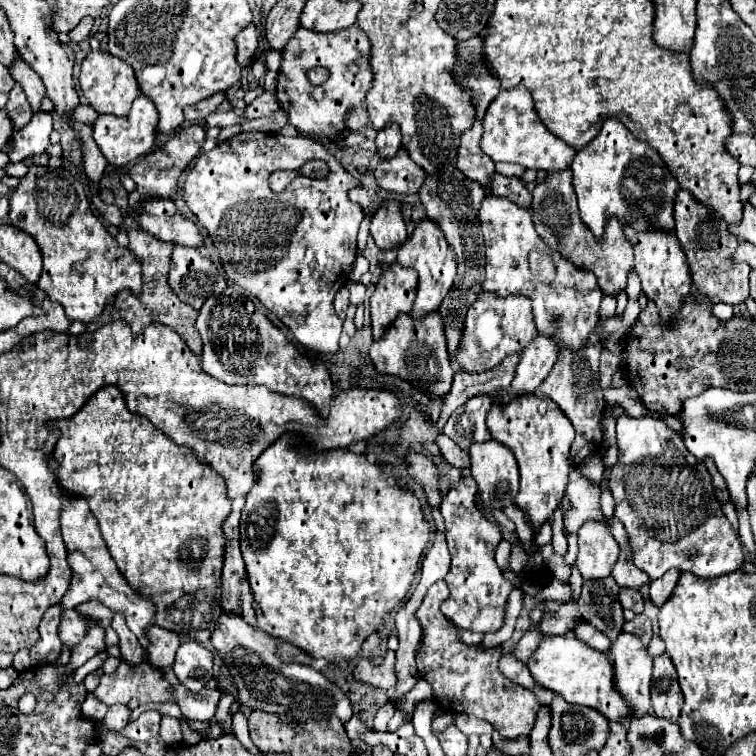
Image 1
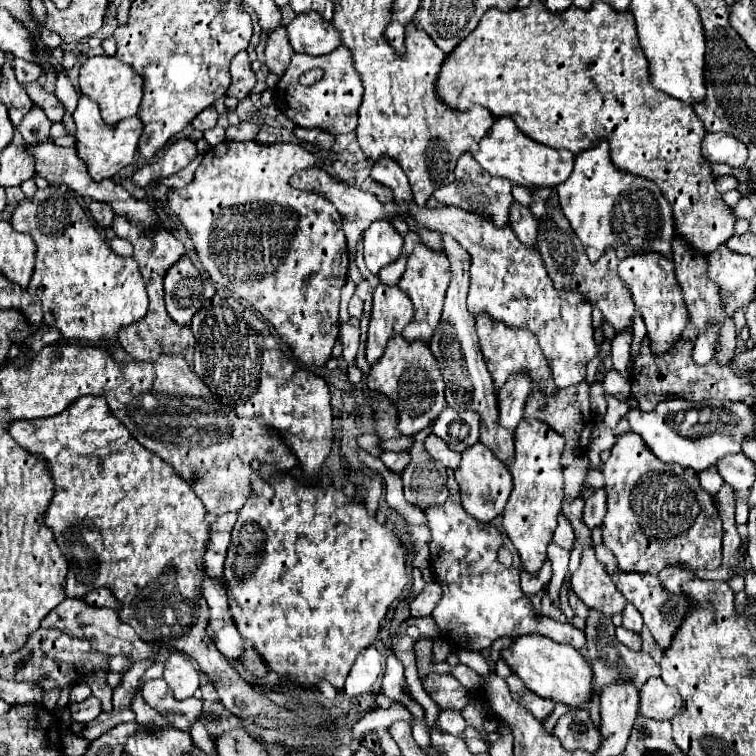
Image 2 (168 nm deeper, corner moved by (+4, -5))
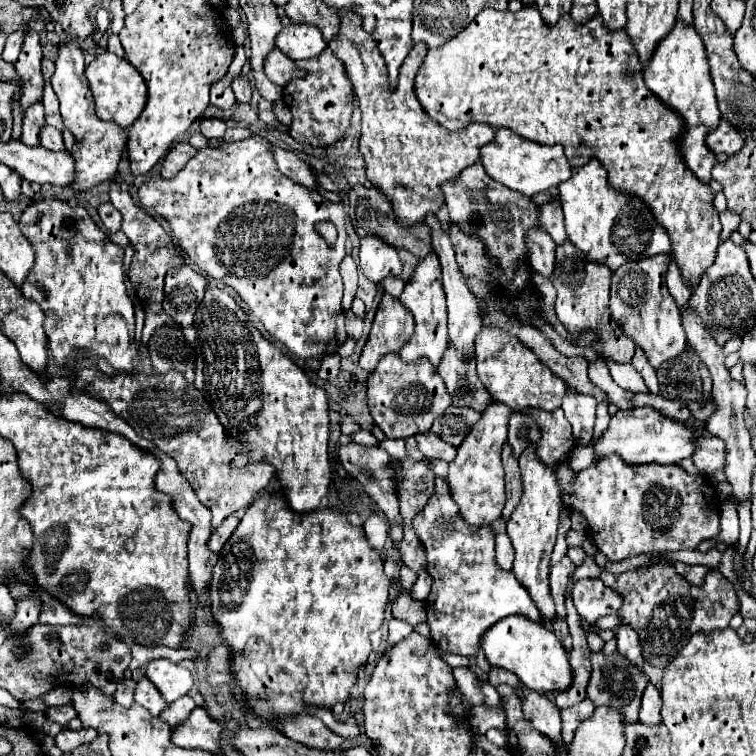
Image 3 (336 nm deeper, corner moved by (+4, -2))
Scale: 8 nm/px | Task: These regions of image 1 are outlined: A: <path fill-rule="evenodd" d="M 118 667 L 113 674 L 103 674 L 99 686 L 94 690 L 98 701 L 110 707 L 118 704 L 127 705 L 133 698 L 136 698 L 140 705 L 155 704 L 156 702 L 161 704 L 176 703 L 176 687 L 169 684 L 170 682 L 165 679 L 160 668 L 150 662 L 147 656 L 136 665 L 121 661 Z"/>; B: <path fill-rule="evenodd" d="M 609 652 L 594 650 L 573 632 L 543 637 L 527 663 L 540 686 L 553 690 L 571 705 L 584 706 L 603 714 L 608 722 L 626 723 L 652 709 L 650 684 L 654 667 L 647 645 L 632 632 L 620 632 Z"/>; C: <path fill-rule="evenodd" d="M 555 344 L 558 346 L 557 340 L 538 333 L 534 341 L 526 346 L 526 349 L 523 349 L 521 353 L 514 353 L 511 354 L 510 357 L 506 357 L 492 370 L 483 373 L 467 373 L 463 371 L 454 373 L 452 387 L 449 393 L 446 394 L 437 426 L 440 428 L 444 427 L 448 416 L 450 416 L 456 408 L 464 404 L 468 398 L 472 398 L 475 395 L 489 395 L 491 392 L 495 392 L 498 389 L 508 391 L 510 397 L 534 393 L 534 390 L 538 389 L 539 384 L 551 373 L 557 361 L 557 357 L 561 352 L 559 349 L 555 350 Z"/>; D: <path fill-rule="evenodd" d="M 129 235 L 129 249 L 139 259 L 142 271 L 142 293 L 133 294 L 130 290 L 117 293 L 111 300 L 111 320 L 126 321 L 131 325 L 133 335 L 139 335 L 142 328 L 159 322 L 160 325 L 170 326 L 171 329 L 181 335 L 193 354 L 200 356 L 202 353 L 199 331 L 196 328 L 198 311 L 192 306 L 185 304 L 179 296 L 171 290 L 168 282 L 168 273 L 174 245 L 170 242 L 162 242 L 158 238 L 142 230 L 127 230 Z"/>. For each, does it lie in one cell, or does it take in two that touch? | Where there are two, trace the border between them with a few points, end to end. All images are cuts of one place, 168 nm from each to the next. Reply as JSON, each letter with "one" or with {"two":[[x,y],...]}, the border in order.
{"A":"one","B":{"two":[[605,653],[608,655],[614,669],[614,687],[627,702],[628,710],[632,716]]},"C":{"two":[[521,353],[515,366],[514,375],[510,381],[509,391]]},"D":"one"}

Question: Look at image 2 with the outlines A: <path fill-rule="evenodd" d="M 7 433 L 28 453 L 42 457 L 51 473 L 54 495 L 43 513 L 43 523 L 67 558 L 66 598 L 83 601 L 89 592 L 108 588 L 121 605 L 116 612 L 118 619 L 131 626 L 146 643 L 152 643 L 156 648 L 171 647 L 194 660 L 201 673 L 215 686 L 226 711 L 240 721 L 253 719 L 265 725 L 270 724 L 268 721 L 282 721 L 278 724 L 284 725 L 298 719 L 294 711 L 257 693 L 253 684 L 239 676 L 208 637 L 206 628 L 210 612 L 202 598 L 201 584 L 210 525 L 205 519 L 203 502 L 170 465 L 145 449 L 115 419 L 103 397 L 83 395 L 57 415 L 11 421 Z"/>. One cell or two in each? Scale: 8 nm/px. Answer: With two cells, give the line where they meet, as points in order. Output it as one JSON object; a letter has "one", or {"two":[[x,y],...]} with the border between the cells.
{"A":"one"}

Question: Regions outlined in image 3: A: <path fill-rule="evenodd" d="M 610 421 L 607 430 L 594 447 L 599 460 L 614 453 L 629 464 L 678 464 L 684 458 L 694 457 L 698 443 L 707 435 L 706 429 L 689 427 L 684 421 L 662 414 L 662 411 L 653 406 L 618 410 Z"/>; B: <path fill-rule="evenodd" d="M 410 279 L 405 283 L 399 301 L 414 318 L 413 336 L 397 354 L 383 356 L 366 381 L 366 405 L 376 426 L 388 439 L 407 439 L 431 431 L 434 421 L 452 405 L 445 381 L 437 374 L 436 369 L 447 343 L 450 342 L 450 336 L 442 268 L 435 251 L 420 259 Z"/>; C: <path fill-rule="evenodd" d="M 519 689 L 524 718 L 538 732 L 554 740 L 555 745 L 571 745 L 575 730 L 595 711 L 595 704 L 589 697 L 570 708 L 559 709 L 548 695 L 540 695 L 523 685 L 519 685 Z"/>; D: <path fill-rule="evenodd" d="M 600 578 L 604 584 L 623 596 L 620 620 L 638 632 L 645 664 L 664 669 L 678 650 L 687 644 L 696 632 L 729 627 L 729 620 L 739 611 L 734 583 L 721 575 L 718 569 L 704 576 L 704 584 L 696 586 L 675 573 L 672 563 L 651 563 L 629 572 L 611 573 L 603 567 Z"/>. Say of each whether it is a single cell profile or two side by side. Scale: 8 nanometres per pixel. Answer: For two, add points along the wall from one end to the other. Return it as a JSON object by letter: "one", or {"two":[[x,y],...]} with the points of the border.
{"A":"one","B":{"two":[[398,353],[402,359],[408,362],[421,356],[426,357],[435,366]]},"C":{"two":[[560,709],[559,737],[564,744]]},"D":"one"}

